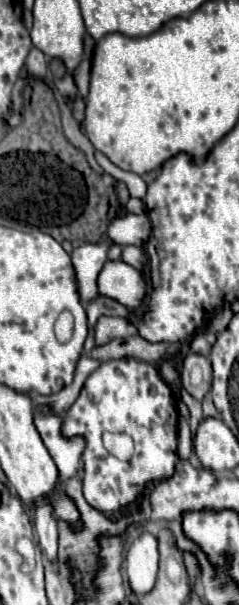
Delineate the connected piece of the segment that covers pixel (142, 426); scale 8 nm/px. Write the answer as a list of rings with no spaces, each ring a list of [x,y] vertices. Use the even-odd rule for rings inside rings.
[[[121,358],[121,360],[109,360],[101,364],[85,382],[79,398],[75,404],[63,414],[63,426],[61,434],[65,438],[81,436],[85,440],[85,452],[83,452],[83,496],[85,500],[99,510],[103,516],[107,516],[111,522],[117,522],[121,516],[129,514],[129,504],[133,498],[143,492],[143,496],[149,496],[149,490],[161,482],[169,480],[175,472],[177,464],[177,424],[179,424],[179,412],[173,400],[171,386],[161,378],[157,366],[149,362],[141,362],[135,358]],[[103,432],[125,432],[135,442],[135,452],[129,462],[121,462],[115,456],[111,456],[103,446]]]

